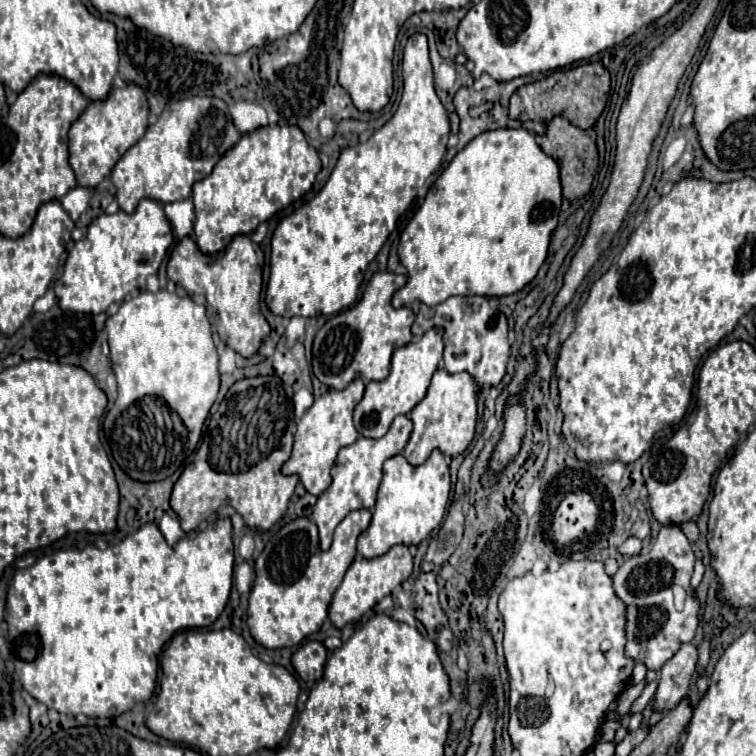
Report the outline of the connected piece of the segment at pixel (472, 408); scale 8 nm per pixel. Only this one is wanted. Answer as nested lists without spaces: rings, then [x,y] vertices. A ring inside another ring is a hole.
[[[438,368],[432,376],[426,396],[410,412],[410,420],[414,422],[414,430],[412,430],[410,440],[402,452],[404,458],[412,466],[418,466],[428,458],[428,454],[434,448],[438,448],[442,454],[452,456],[452,458],[462,454],[474,438],[476,418],[478,418],[478,412],[476,412],[474,378],[468,372],[450,374],[444,368]]]

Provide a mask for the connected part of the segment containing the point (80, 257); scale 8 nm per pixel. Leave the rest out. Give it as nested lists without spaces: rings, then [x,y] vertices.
[[[140,200],[134,214],[102,214],[90,226],[82,240],[74,244],[64,262],[64,272],[54,284],[62,310],[100,314],[114,302],[122,302],[130,292],[144,290],[146,278],[156,274],[172,244],[172,228],[156,200]]]

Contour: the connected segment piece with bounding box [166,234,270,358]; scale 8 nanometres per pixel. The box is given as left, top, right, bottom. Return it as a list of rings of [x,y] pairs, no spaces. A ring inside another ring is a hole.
[[[238,234],[220,254],[202,254],[196,242],[186,236],[182,238],[168,258],[168,278],[184,286],[192,294],[204,294],[206,302],[216,312],[216,330],[232,350],[242,356],[252,356],[262,340],[270,334],[270,326],[260,312],[260,290],[262,290],[262,266],[264,252],[256,246],[250,236]]]

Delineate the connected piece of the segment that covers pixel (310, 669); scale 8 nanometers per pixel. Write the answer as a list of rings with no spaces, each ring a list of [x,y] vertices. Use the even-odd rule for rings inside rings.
[[[308,640],[292,654],[292,664],[298,676],[308,686],[312,686],[312,682],[320,678],[320,670],[324,670],[324,658],[328,658],[328,650],[324,648],[324,644],[316,640]]]

